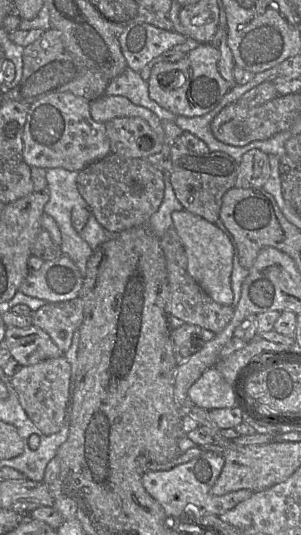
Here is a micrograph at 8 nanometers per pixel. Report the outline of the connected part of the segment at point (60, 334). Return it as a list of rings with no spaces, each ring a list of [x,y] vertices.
[[[78,296],[61,302],[48,302],[32,313],[32,322],[44,330],[57,347],[66,352],[74,332],[83,321],[83,301]]]

